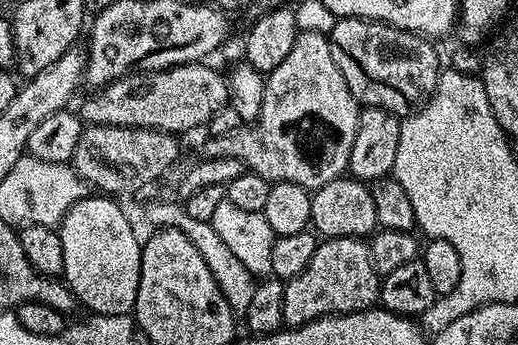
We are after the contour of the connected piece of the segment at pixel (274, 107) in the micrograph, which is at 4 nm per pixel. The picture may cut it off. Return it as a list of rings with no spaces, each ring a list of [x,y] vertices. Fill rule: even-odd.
[[[300,31],[293,49],[266,76],[261,113],[251,125],[240,126],[233,134],[204,138],[199,159],[235,159],[265,177],[270,184],[293,181],[314,193],[321,185],[340,178],[347,171],[361,104],[349,93],[337,61],[333,61],[331,40],[321,33]]]

